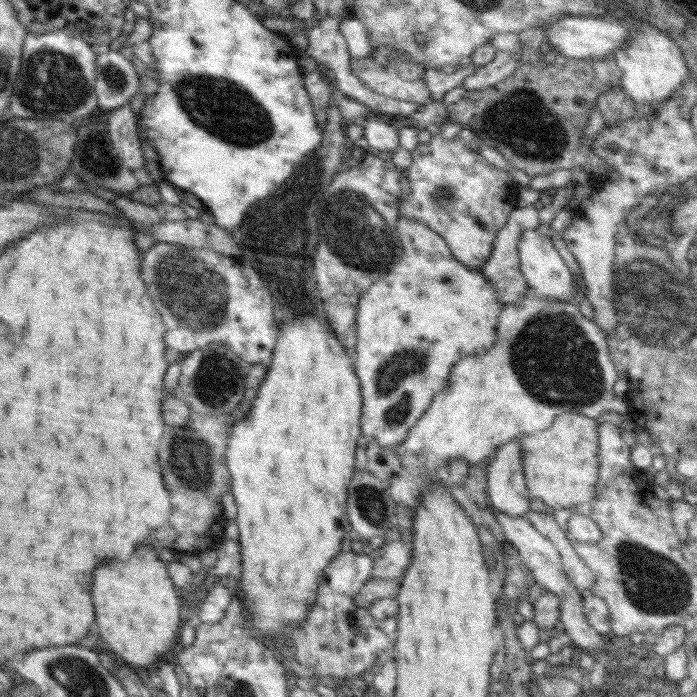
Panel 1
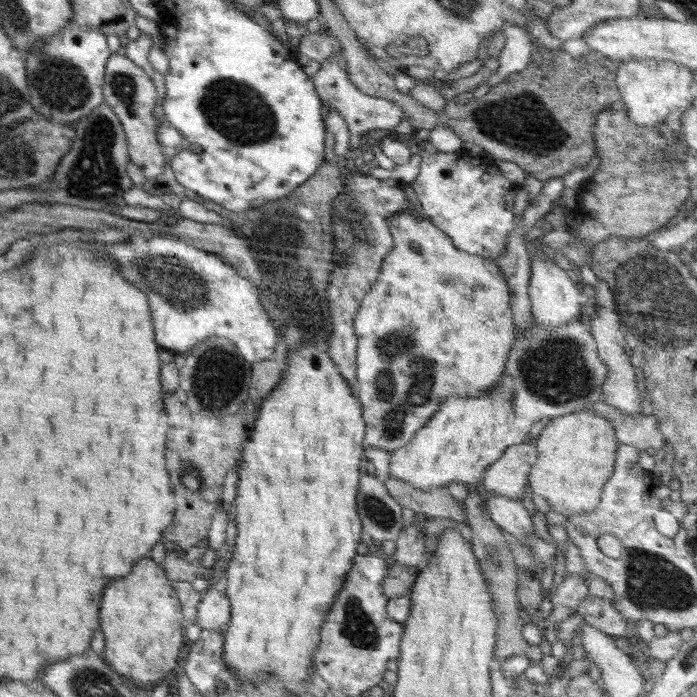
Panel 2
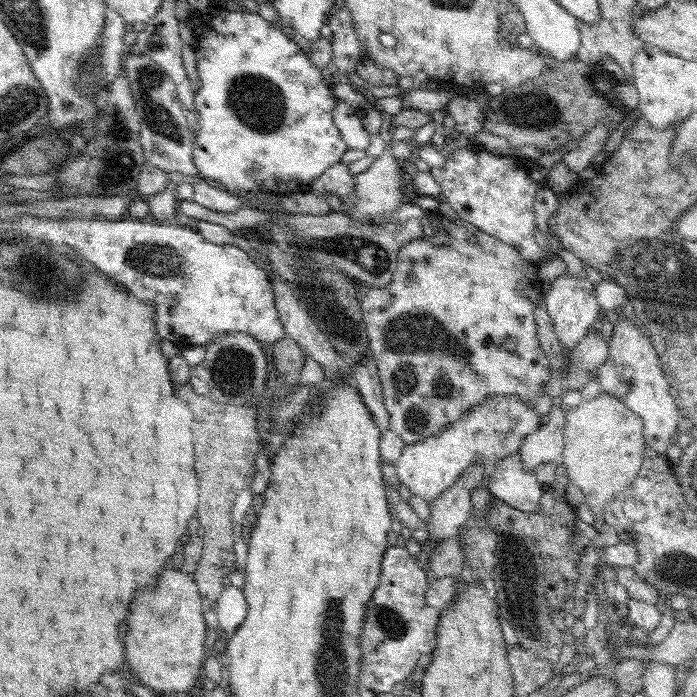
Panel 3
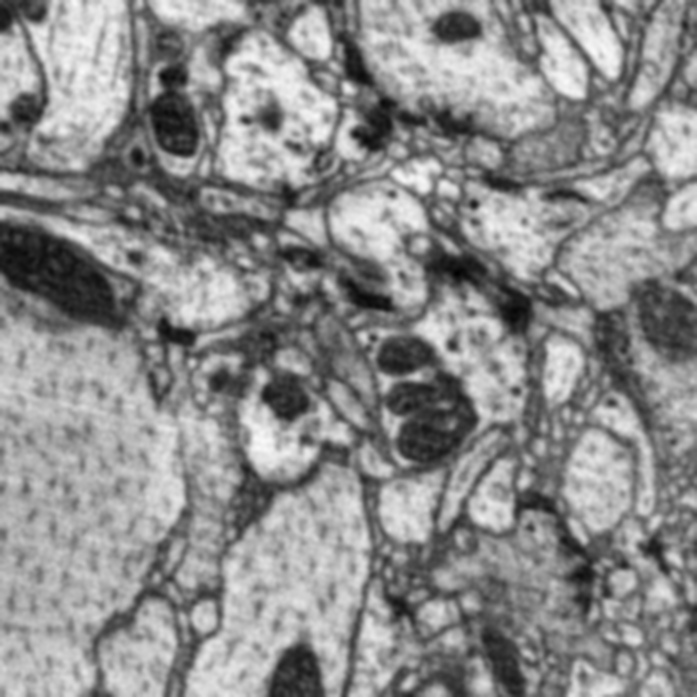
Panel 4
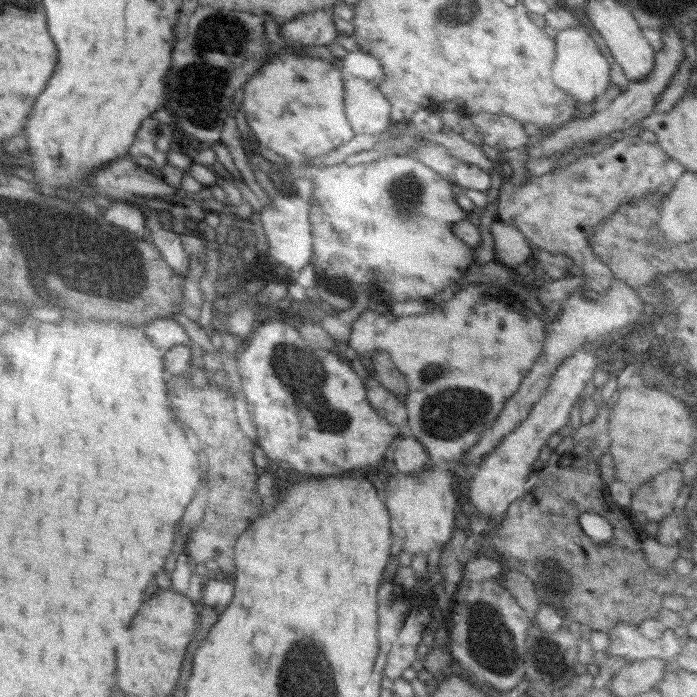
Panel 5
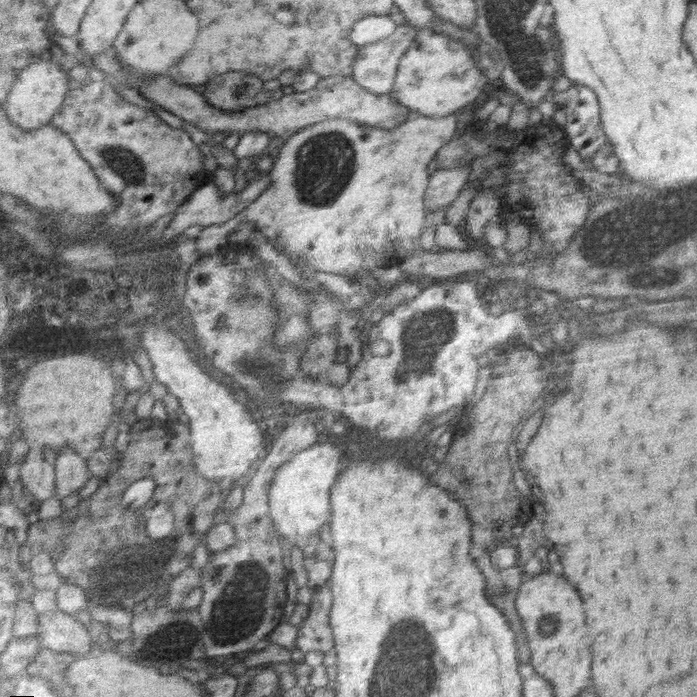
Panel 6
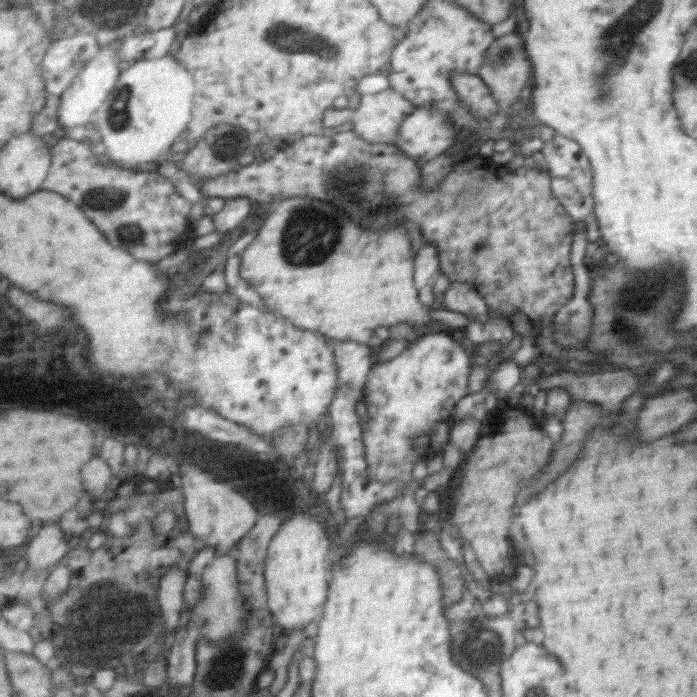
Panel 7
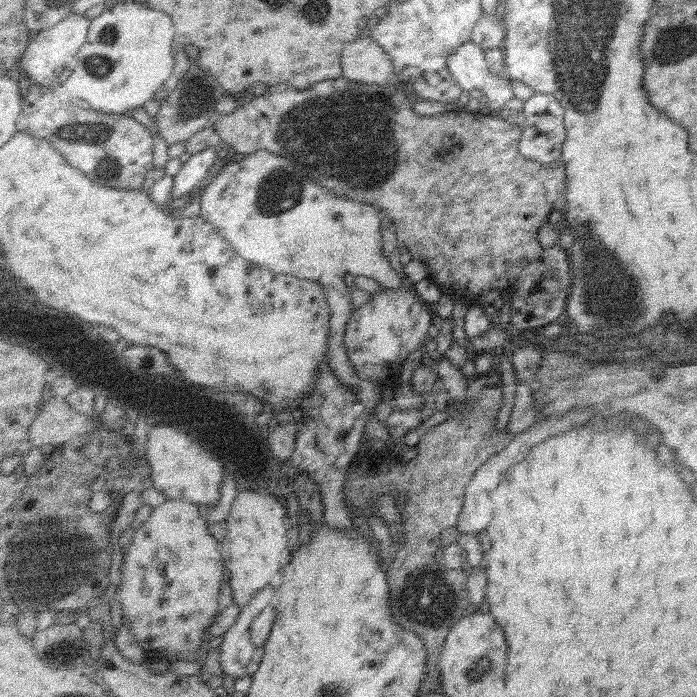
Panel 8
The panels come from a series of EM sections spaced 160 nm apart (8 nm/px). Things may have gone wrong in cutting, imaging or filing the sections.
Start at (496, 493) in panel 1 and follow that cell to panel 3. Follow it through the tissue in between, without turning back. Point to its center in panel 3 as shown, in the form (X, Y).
(544, 447)

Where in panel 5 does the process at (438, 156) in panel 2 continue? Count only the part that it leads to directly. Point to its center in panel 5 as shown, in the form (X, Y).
(557, 213)

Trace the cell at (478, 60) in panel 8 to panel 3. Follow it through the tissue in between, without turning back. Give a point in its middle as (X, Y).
(303, 3)

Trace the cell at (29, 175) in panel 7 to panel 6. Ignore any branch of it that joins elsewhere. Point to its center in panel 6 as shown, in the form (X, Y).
(40, 88)

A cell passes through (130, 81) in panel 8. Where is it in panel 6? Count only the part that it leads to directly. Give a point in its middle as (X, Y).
(159, 31)

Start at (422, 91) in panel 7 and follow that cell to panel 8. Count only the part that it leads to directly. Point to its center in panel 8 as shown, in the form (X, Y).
(440, 4)

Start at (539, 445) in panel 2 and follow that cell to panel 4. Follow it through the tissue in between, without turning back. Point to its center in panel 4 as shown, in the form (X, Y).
(597, 479)

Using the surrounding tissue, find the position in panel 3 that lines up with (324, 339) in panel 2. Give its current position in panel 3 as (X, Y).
(341, 330)

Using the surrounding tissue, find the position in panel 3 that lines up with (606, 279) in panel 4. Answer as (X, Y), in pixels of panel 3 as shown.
(608, 244)

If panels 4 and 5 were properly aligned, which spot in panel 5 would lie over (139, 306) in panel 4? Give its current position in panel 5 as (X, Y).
(154, 281)

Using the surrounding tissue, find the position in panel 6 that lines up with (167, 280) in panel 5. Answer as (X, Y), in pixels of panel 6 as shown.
(563, 250)

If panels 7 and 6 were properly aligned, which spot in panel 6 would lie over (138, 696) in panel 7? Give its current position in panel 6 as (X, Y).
(152, 642)

